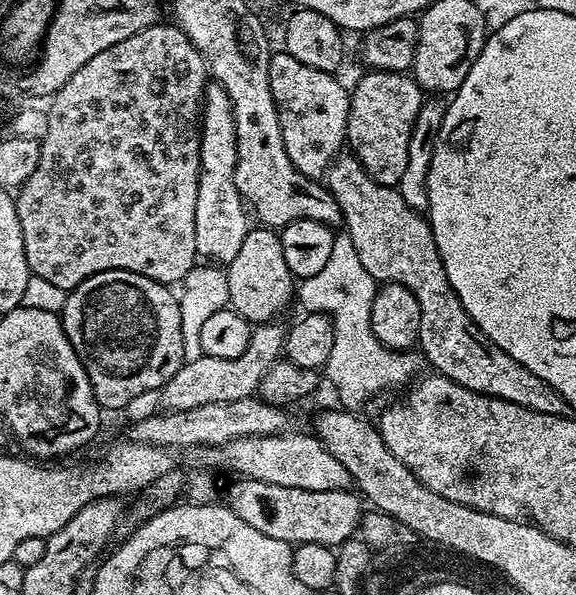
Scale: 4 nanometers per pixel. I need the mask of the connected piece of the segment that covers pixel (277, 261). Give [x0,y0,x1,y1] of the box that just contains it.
[225,227,295,326]

